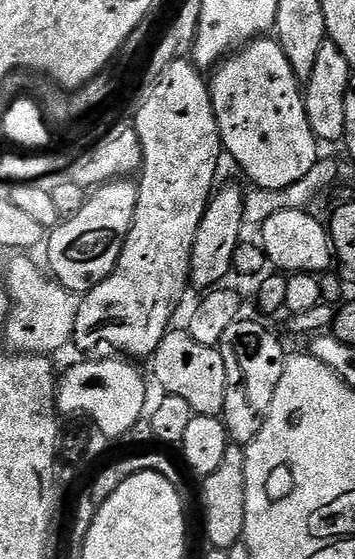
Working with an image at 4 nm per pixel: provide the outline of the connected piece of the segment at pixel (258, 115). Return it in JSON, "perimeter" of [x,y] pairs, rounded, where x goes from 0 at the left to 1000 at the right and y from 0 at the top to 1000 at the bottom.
{"perimeter":[[[775,70],[707,73],[631,104],[597,125],[594,165],[631,272],[656,279],[659,292],[715,324],[721,336],[817,335],[896,292],[893,243],[876,234],[876,220],[865,213],[851,147],[831,134],[808,98],[797,98],[797,84]]]}

